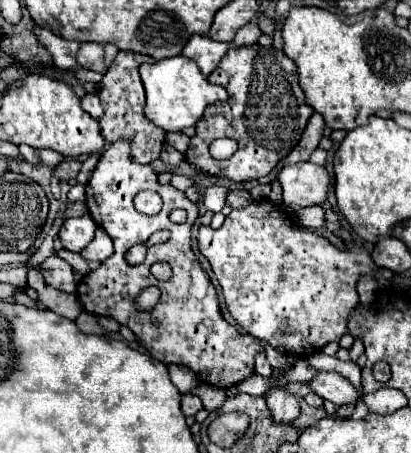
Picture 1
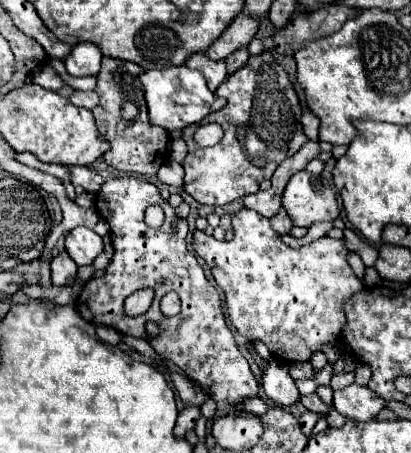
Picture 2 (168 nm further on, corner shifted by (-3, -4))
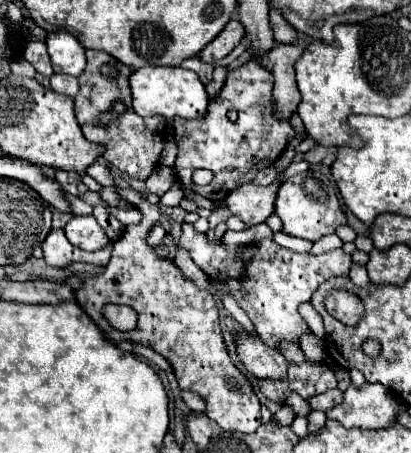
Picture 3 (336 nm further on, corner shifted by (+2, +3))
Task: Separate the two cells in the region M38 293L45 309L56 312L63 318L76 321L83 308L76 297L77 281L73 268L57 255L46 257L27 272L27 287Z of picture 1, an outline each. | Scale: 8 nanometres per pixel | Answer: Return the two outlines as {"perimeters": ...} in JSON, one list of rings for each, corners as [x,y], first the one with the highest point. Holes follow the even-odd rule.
{"perimeters":[[[[54,253],[53,256],[46,257],[37,266],[45,283],[65,293],[76,292],[77,281],[74,278],[73,268],[61,256]]],[[[33,266],[27,272],[27,287],[33,288],[38,293],[38,299],[44,304],[45,309],[56,312],[63,318],[76,321],[83,308],[76,297],[76,293],[65,293],[45,283],[41,277],[38,266]]]]}

